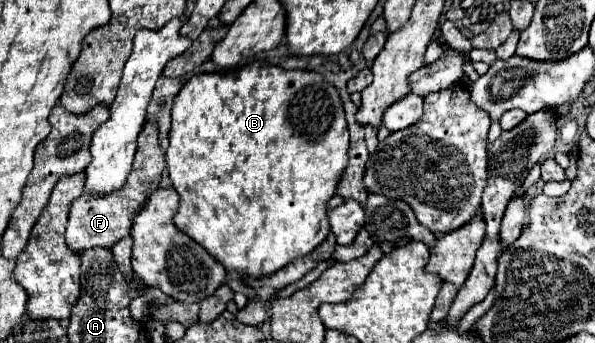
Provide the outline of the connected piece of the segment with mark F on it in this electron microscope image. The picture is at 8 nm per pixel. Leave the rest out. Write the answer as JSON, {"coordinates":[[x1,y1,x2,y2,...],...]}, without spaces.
{"coordinates":[[147,121,143,126,143,131,141,131,139,149,137,149,137,155,133,161,133,169,131,169,129,177,125,179,123,187,111,195,83,193,81,197,77,197,73,201,71,211,69,211,67,233,65,233,69,247,77,253,91,249,91,247,97,247,97,245,111,249,113,243,117,243,119,239,129,235,131,225,133,225,133,217,141,211,141,207,149,199,151,187,159,187,163,169,165,169,165,157,163,157,161,145,159,145,159,127,157,127,157,121]]}

